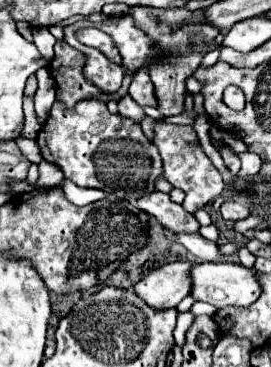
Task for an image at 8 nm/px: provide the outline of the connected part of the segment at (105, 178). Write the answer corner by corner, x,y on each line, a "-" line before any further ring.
81,100
73,108
65,108
59,102
53,104
47,122
43,124
37,144
45,160
57,164
65,176
79,186
93,186
105,190
109,196
117,198
141,198
143,194
155,190
155,178
163,172
161,156
153,142
149,142
139,124
133,120
121,118
119,114
111,114
107,106
99,100

